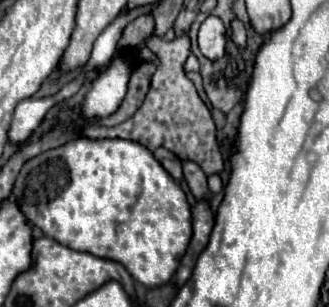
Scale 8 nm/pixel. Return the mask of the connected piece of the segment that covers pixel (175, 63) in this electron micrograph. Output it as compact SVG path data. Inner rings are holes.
M183 32L181 36L177 36L171 42L165 38L159 38L159 36L149 36L147 46L159 56L159 66L151 80L151 88L149 88L149 94L147 94L143 106L135 112L135 116L131 116L123 124L117 124L111 128L89 126L83 132L83 136L87 136L87 138L127 138L127 140L135 140L135 142L143 144L151 152L155 148L163 146L163 148L171 150L173 154L177 154L181 160L197 162L207 176L219 174L223 170L223 156L219 152L219 144L215 138L215 124L213 124L211 112L205 106L205 102L199 98L193 82L185 76L185 70L183 70L183 64L189 56L189 46L191 46L187 32Z

